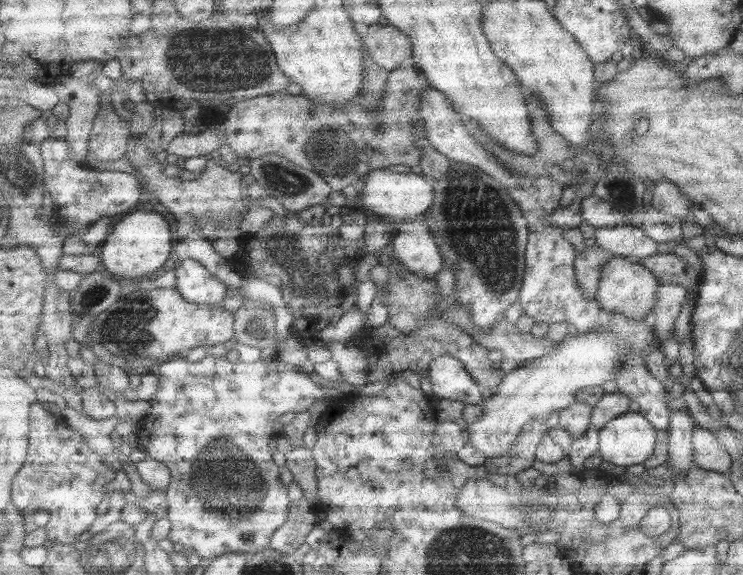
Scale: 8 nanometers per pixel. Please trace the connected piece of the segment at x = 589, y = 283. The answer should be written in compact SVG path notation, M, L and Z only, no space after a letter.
M591 244L587 250L579 252L577 256L577 282L579 288L583 290L583 294L587 298L595 298L599 292L599 280L601 280L601 270L603 266L611 260L613 256L609 256L601 246Z

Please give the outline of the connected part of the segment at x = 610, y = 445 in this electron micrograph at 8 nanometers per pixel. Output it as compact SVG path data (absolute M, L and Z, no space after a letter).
M637 412L621 414L601 430L599 456L615 466L643 464L653 454L655 428Z

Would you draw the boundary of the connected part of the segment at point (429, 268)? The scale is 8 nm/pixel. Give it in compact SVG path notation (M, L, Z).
M423 220L413 224L397 224L399 234L391 242L393 258L419 278L435 280L445 270L445 258L435 234L431 234L431 226L421 222Z

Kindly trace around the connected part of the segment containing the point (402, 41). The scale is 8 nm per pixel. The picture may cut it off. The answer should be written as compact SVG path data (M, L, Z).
M375 24L367 30L367 34L363 34L363 40L367 44L367 52L371 54L371 60L385 72L393 72L413 62L413 42L395 26Z

